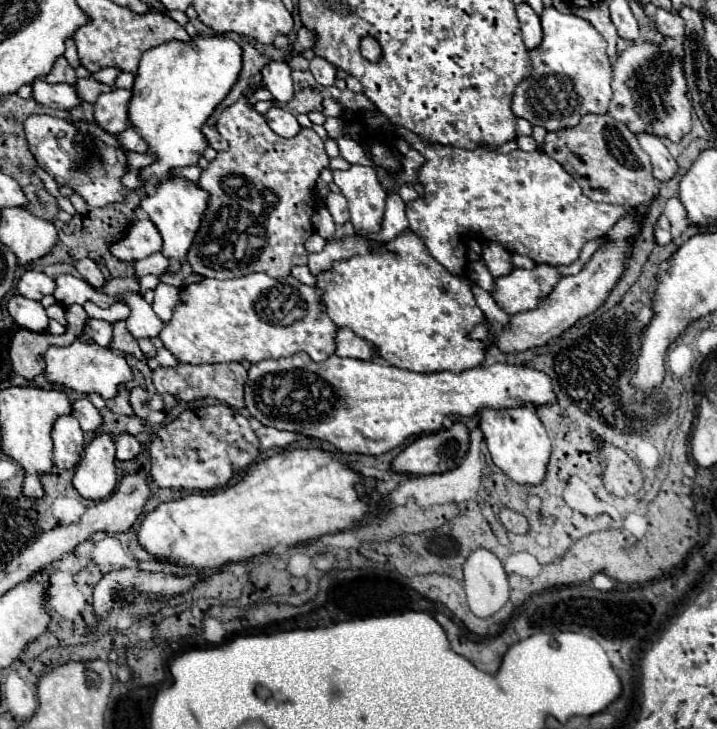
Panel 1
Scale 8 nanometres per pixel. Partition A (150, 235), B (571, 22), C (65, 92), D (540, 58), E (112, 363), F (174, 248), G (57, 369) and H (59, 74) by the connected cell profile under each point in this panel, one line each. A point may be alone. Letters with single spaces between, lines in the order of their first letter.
A
B D
C
E G
F
H

